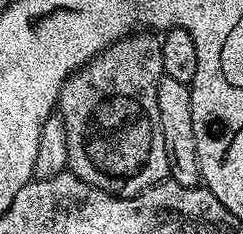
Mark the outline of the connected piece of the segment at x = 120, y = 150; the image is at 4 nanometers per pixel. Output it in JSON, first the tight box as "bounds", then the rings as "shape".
{"bounds":[56,32,169,198],"shape":[[[134,32],[69,75],[56,109],[67,128],[68,169],[76,178],[117,198],[130,198],[169,178],[167,144],[163,140],[163,128],[159,128],[157,99],[159,80],[164,73],[161,38],[153,32]]]}

